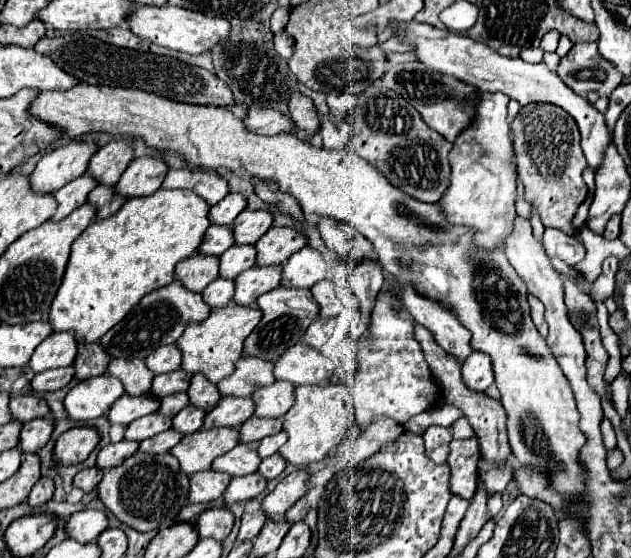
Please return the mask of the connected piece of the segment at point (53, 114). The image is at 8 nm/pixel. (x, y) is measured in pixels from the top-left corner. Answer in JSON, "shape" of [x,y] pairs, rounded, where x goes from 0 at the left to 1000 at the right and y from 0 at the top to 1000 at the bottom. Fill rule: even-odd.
{"shape":[[[125,147],[125,154],[116,154],[100,165],[62,165],[59,176],[49,183],[46,204],[71,222],[94,229],[103,247],[125,247],[138,237],[173,237],[211,247],[220,244],[236,262],[246,262],[258,272],[284,272],[300,294],[325,305],[388,301],[395,315],[439,326],[442,341],[474,358],[477,376],[483,384],[518,387],[559,405],[591,437],[601,470],[613,491],[620,491],[635,513],[651,513],[655,520],[661,520],[661,527],[689,538],[708,552],[718,552],[724,573],[750,599],[750,627],[765,631],[778,642],[784,688],[794,706],[794,724],[803,738],[803,774],[816,828],[870,842],[873,867],[886,882],[918,882],[927,875],[927,846],[914,828],[918,803],[924,799],[927,781],[918,774],[914,763],[918,738],[911,731],[905,692],[892,674],[883,645],[876,642],[876,631],[870,627],[864,606],[845,584],[845,573],[838,566],[832,505],[826,505],[794,444],[769,448],[750,437],[750,409],[715,401],[705,394],[705,380],[696,369],[648,355],[648,348],[629,341],[591,294],[578,290],[563,272],[502,265],[493,254],[483,254],[464,240],[401,240],[398,233],[391,233],[388,219],[360,194],[281,186],[249,168],[223,161],[144,154]]]}

